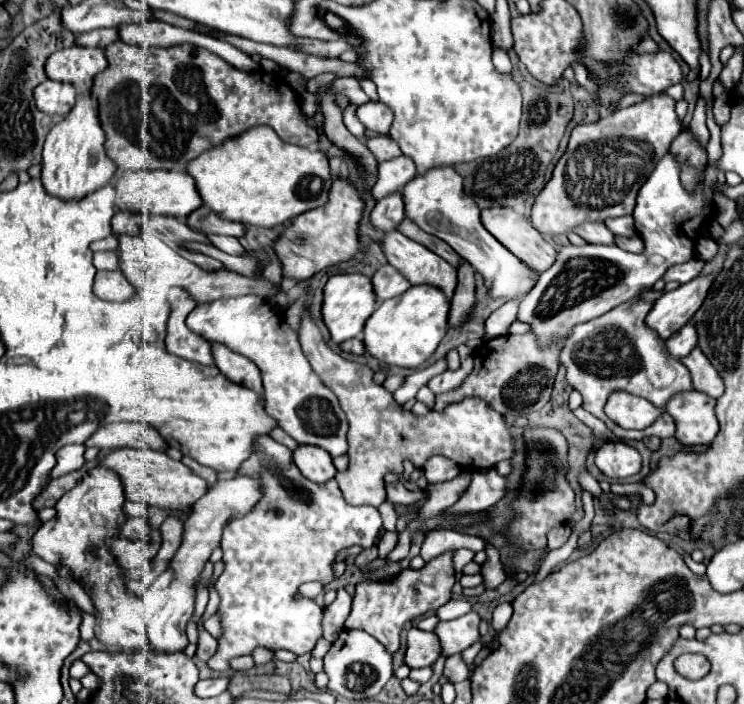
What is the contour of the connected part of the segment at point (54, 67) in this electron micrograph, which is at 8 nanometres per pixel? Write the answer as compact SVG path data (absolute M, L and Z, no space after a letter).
M79 47L61 49L47 59L47 77L53 81L67 81L75 87L91 85L95 75L107 67L105 51L101 47Z

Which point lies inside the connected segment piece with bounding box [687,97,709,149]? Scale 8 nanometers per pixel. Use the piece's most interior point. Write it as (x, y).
(697, 128)

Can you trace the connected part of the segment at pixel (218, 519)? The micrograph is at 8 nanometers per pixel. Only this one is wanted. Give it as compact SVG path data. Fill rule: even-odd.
M237 475L237 477L227 479L227 481L217 481L195 503L195 509L191 511L191 515L185 521L183 543L181 543L181 547L177 549L177 553L175 553L175 557L171 561L175 581L171 583L169 597L167 597L165 605L159 609L159 613L151 619L151 623L147 627L149 641L157 651L175 653L175 651L183 651L187 647L189 641L187 641L187 635L185 635L185 627L187 627L187 623L189 623L189 619L193 617L193 611L195 611L195 583L201 577L203 567L209 561L213 549L219 547L223 527L229 521L247 515L257 505L259 499L261 499L259 475Z

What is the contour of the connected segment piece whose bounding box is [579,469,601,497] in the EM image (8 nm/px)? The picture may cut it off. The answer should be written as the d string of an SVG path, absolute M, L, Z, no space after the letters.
M587 469L579 473L579 481L581 481L581 485L583 485L585 489L589 489L589 491L591 491L591 493L593 493L595 497L597 497L597 495L601 493L601 489L599 489L599 483L597 483L597 479L595 479L595 477L593 477L593 475L591 475L591 473L587 471Z

